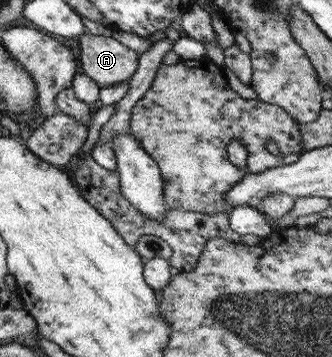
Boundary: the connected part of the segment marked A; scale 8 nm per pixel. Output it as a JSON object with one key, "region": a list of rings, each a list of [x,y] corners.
{"region":[[[87,32],[79,41],[81,68],[99,87],[129,82],[136,73],[138,52],[117,39]]]}

